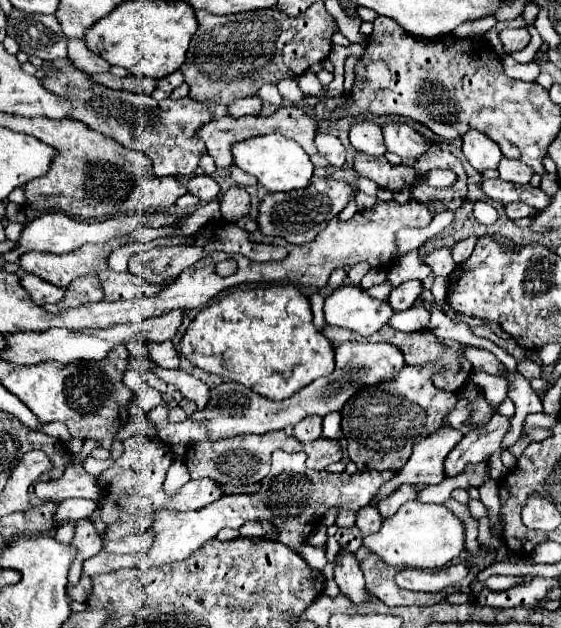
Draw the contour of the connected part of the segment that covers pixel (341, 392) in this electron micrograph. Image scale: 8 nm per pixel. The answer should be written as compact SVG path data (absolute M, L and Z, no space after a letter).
M344 342L336 348L336 370L330 376L324 378L316 378L312 384L304 386L300 392L296 392L292 398L286 400L270 400L264 398L256 392L252 392L250 388L238 384L238 382L222 382L220 386L210 390L210 400L206 404L204 410L196 410L192 416L188 416L184 422L178 424L168 424L160 430L160 438L168 444L196 444L196 442L218 442L218 440L226 440L238 434L266 434L272 430L284 430L286 426L294 426L296 422L300 422L304 416L316 414L316 416L326 416L330 412L340 412L344 408L344 404L350 400L350 396L354 396L358 390L366 388L366 386L376 386L384 380L392 380L402 368L404 368L404 356L402 352L398 352L398 348L394 348L392 344L368 344L368 342Z

